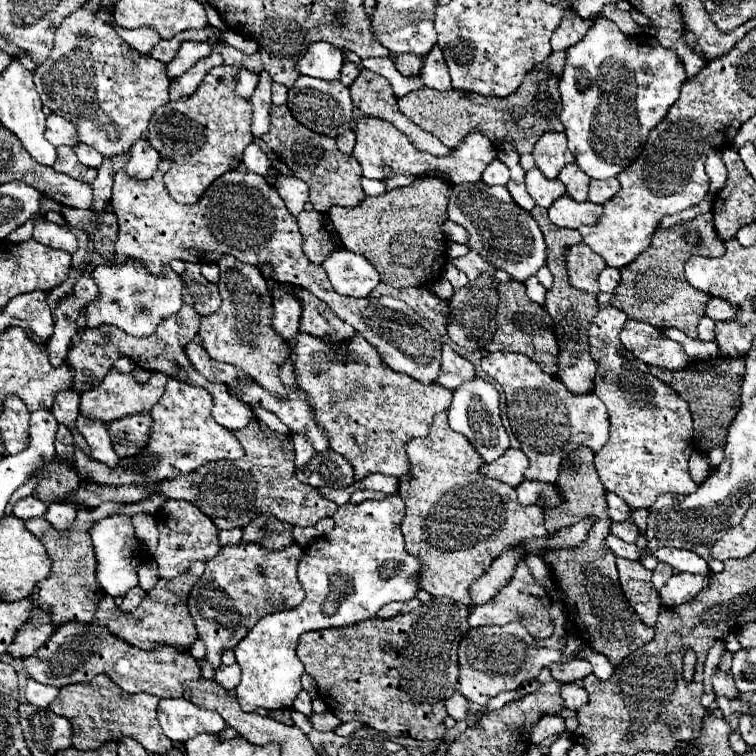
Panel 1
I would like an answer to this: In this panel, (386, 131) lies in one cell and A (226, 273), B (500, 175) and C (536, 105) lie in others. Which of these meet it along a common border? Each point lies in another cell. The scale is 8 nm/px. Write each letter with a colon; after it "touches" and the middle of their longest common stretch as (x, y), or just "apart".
A: apart
B: touches (485, 168)
C: touches (481, 133)

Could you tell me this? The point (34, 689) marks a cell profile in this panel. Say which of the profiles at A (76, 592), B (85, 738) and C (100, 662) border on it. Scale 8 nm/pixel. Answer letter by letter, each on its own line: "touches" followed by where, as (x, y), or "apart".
A: apart
B: touches (55, 698)
C: touches (44, 683)

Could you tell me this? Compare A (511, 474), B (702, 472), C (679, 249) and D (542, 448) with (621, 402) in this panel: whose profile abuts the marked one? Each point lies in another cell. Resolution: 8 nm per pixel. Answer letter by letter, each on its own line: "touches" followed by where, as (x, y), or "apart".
A: apart
B: touches (689, 472)
C: touches (620, 310)
D: touches (608, 418)

